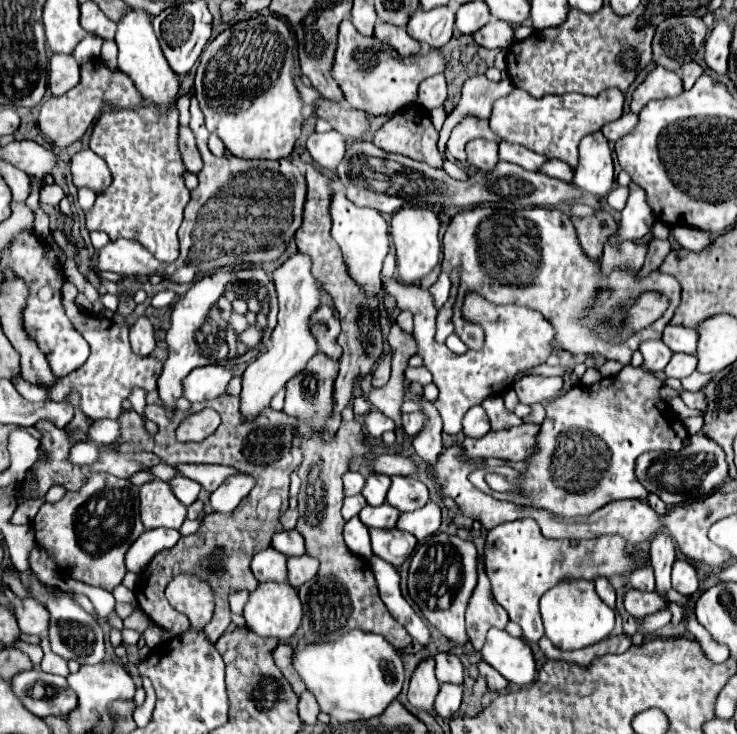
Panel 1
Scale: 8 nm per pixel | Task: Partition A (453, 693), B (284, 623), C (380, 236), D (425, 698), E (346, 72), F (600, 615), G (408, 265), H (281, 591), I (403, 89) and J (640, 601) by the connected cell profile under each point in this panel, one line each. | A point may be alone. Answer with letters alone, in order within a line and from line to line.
A
B H
C
D
E I
F
G
J

